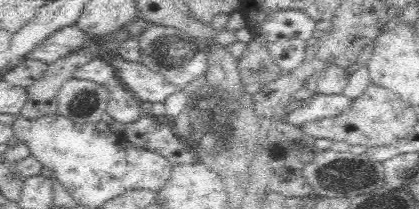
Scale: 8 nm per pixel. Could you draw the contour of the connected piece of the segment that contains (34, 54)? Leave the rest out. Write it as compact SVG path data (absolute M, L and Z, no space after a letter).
M75 24L66 25L55 31L48 39L45 39L38 47L24 55L24 60L43 61L51 63L61 56L68 55L69 51L77 47L87 45L87 36L79 30Z

